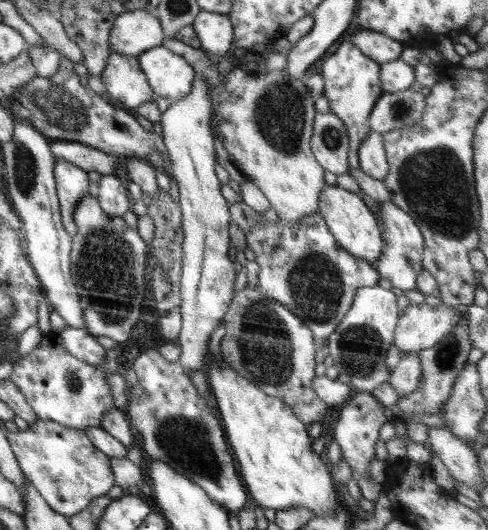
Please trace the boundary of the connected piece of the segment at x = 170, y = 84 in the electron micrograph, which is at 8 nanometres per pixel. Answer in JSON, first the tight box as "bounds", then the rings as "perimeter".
{"bounds":[137,44,193,103],"perimeter":[[[162,44],[150,48],[139,55],[137,60],[156,98],[175,103],[191,93],[193,68],[169,48]]]}

